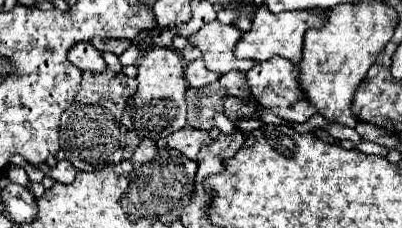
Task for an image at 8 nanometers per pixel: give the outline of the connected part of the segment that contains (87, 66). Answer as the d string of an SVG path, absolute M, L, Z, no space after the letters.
M77 43L77 47L73 47L69 51L69 61L83 71L103 71L103 69L107 69L103 55L91 43Z

